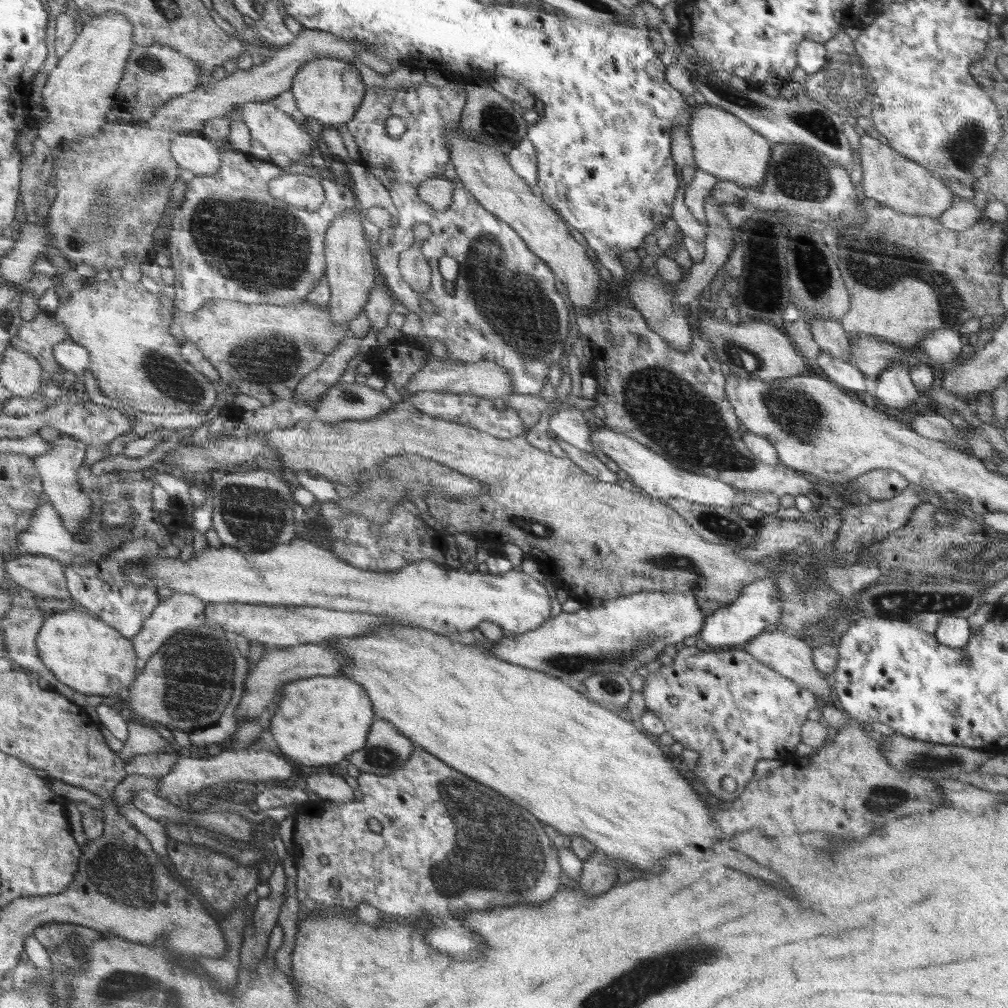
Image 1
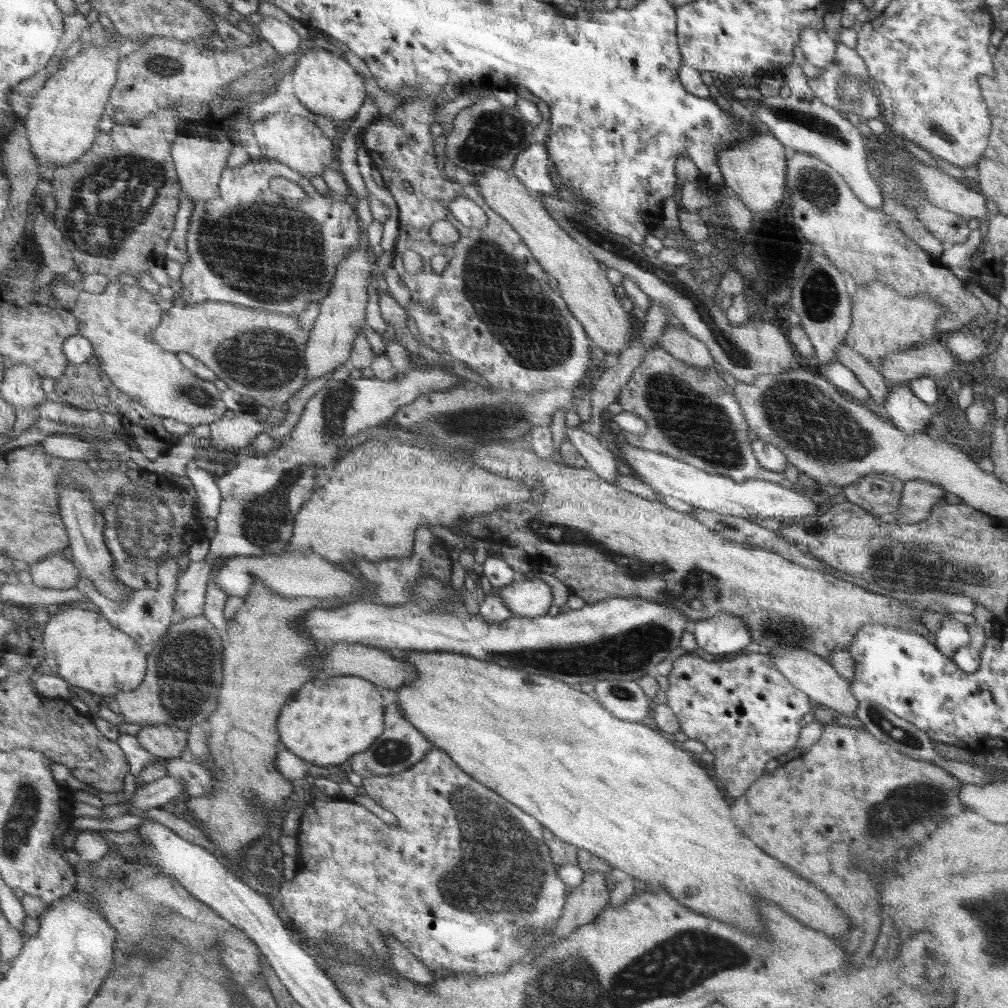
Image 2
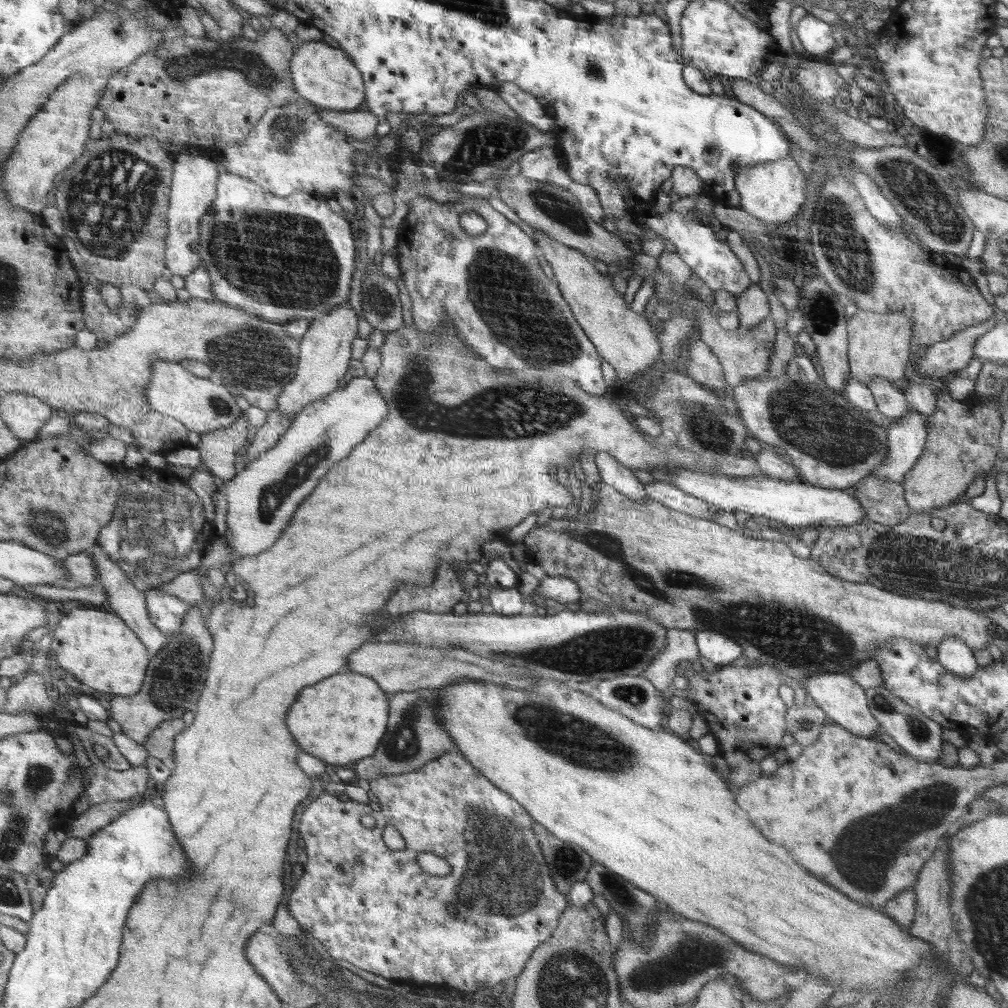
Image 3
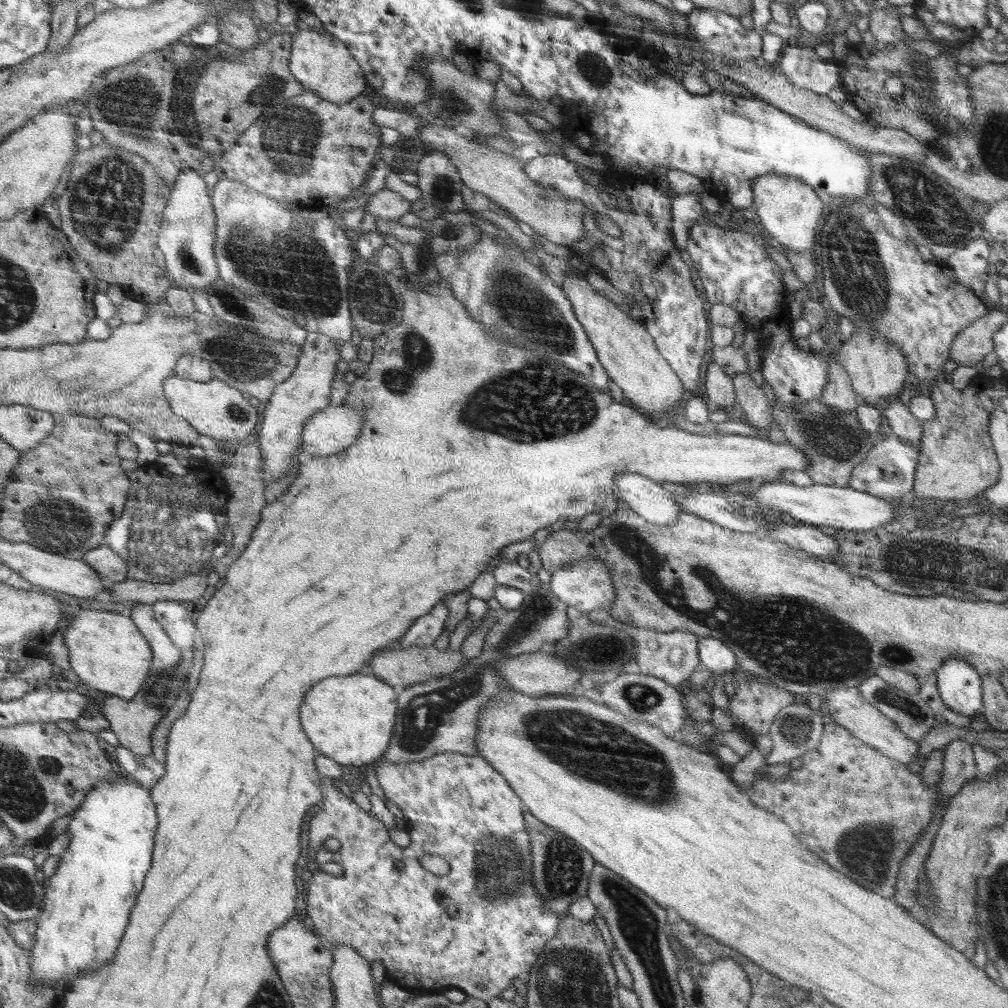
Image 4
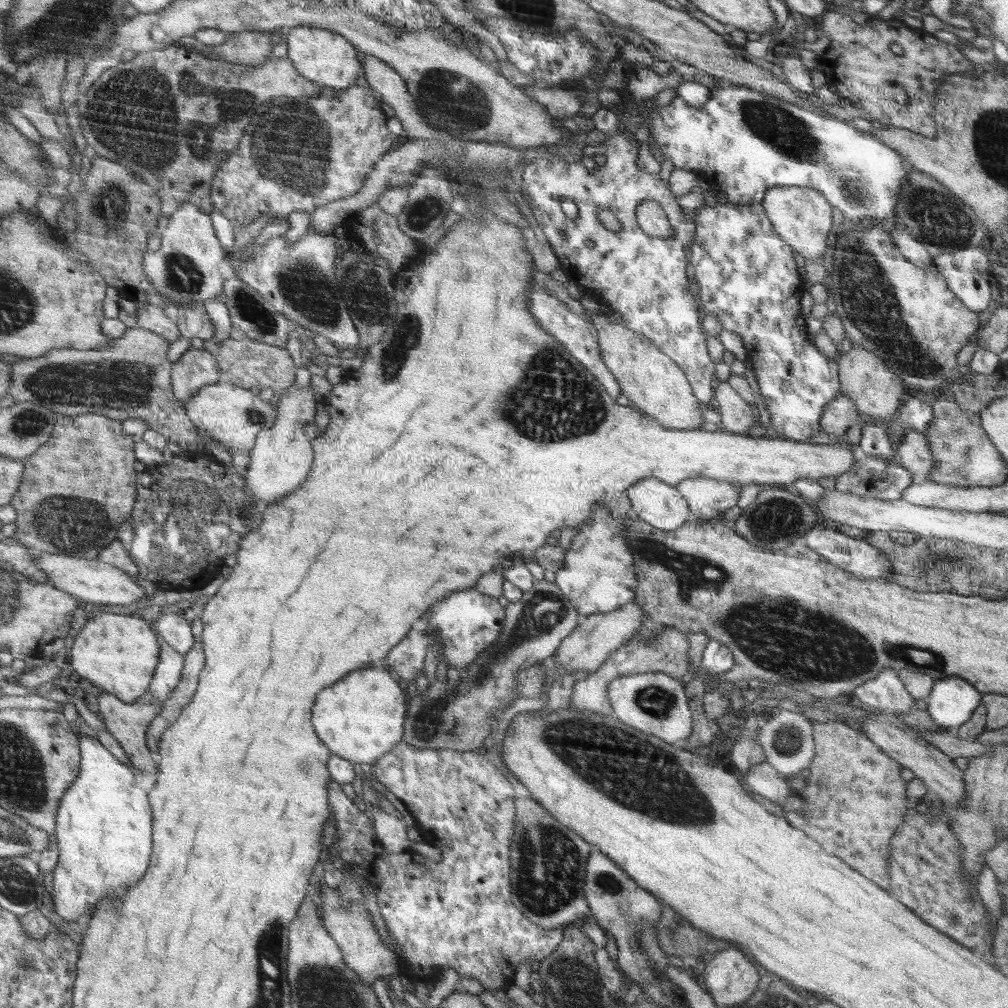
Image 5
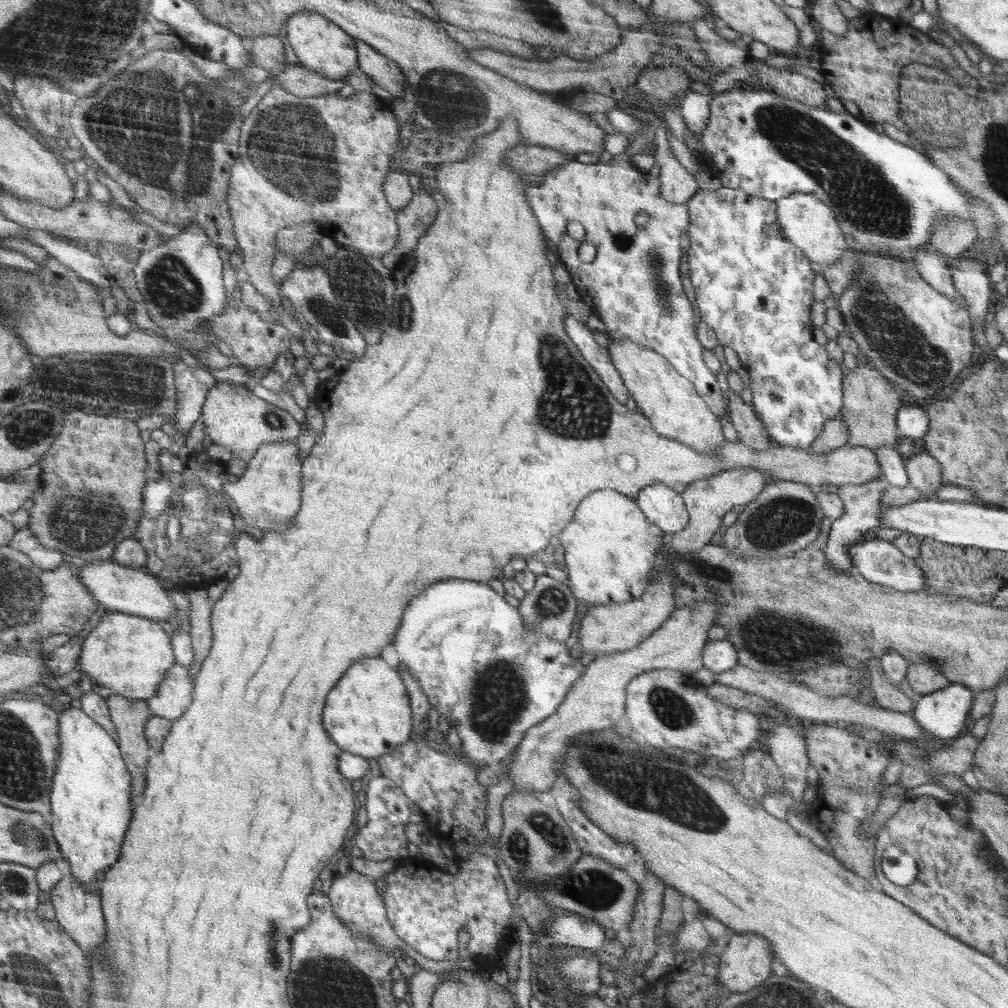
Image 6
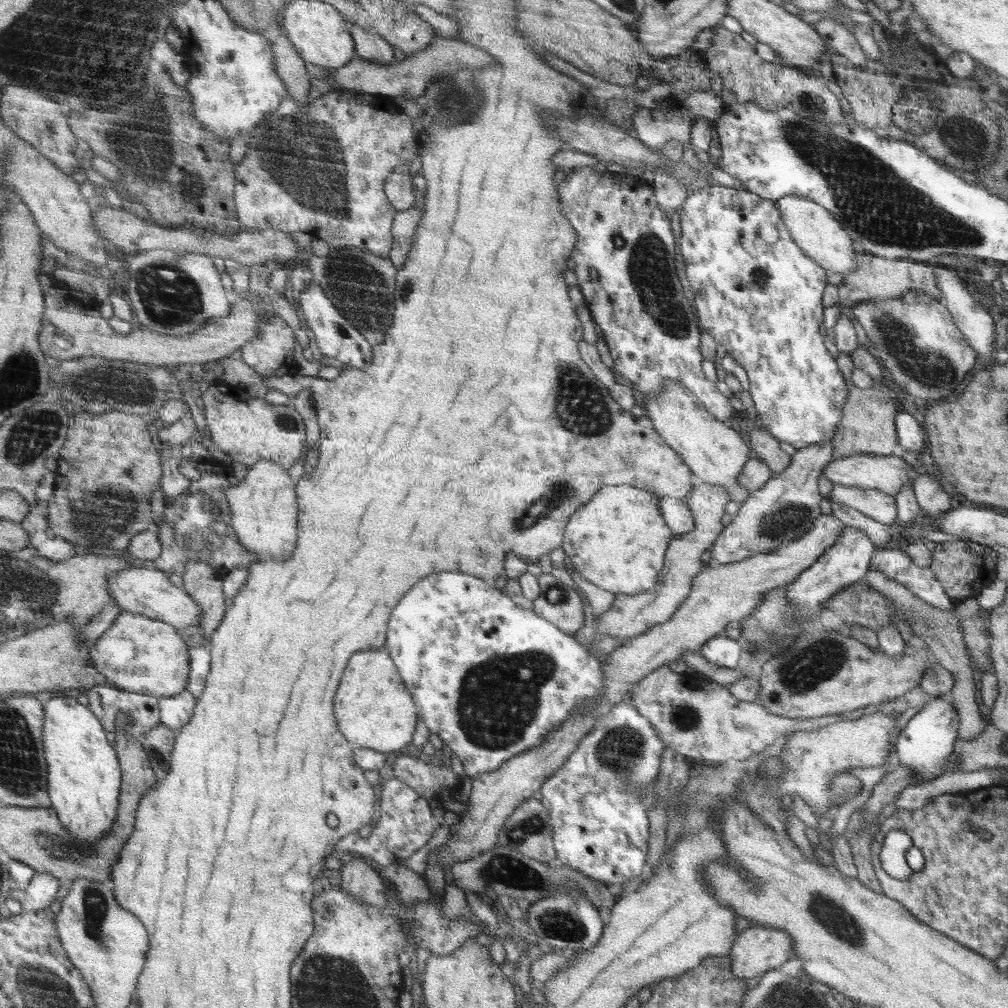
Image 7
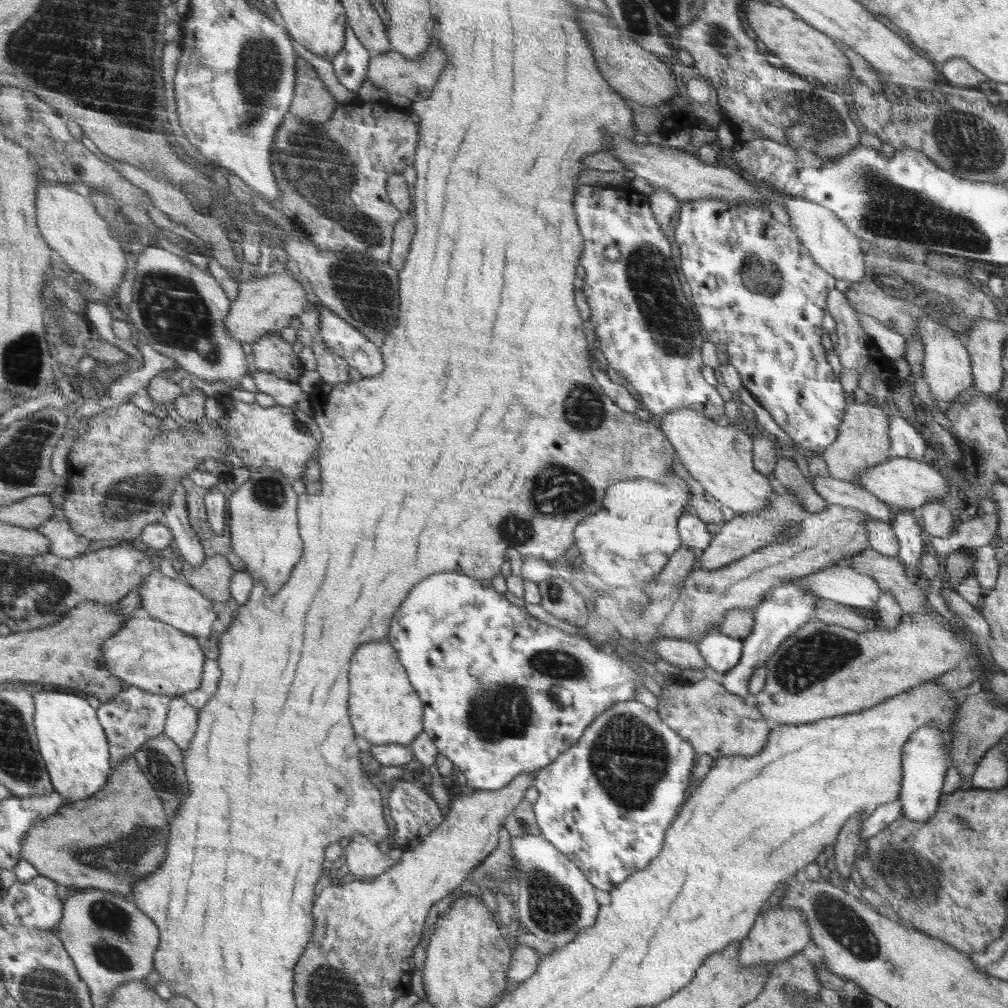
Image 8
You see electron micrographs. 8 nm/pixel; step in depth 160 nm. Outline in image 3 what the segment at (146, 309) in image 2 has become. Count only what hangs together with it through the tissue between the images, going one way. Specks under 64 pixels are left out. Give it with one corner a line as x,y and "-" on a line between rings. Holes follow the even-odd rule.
94,282
86,284
82,292
85,328
92,331
100,343
110,343
133,328
142,308
143,306
134,302
122,300
117,309
111,309
105,305
-
154,361
152,381
144,393
152,410
179,420
186,428
197,433
207,434
234,425
242,418
242,410
236,406
235,398
224,388
224,383
218,385
210,379
194,376
180,362

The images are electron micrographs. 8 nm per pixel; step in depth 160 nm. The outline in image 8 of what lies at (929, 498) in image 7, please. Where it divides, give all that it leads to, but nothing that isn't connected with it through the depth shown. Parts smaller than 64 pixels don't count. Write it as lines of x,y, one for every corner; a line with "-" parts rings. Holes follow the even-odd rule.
932,501
923,504
922,520
923,531
927,538
943,537
952,534
952,524
956,519
956,511
950,508
944,501

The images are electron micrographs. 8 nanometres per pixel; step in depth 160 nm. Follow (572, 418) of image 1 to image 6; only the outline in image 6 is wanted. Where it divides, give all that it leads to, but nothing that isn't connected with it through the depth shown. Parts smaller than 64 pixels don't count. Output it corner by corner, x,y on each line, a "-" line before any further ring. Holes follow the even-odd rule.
666,484
646,486
636,496
641,510
650,522
656,523
669,536
689,524
689,512
679,492

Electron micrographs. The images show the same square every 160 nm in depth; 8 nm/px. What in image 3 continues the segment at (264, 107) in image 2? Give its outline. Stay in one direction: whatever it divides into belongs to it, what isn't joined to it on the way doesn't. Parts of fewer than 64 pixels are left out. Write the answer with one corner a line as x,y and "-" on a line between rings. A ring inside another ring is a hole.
317,108
318,118
335,126
346,129
346,132
356,140
368,140
375,136
377,116
370,111
335,111

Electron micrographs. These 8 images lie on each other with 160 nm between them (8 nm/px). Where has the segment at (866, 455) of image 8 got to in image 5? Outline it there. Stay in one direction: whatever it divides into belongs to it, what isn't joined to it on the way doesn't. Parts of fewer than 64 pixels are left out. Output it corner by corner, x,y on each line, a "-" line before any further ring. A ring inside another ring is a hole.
858,345
852,347
849,352
840,353
835,359
838,360
841,369
842,392
854,401
858,414
861,412
872,418
870,422
863,424
876,425
875,422
878,420
888,420
900,406
900,396
904,394
905,382
889,369
885,359
868,350
862,350

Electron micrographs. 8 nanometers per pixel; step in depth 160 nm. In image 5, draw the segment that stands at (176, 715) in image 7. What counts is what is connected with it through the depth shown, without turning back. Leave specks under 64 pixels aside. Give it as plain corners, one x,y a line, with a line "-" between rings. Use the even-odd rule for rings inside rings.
158,636
158,641
160,641
160,662
155,670
156,674
149,692
164,704
170,700
181,684
185,655
174,650
161,636

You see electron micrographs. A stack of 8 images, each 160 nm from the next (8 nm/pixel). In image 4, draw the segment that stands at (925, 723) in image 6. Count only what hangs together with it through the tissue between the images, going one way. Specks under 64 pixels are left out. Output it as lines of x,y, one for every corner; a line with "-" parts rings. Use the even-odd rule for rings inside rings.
946,659
935,672
940,698
952,712
970,717
983,709
983,690
978,671
962,659

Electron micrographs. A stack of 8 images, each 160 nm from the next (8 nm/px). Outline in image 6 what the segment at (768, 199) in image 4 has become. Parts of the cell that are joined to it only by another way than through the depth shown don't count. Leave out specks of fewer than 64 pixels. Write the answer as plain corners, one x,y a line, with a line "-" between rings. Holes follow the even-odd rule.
793,193
789,197
780,198
777,202
777,216
789,242
796,244
814,263
822,266
836,264
836,260
844,254
846,242
844,234
838,228
840,222
834,220
832,208
826,206
812,194

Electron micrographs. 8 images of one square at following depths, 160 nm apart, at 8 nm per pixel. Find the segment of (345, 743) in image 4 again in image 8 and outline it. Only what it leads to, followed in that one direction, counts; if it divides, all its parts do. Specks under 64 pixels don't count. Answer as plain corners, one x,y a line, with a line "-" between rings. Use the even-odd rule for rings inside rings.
385,638
368,642
354,654
354,670
349,672
349,682
354,682
354,698
350,698
350,718
354,718
354,730
374,745
391,743
410,745
423,732
424,707
420,697
410,685
397,651

